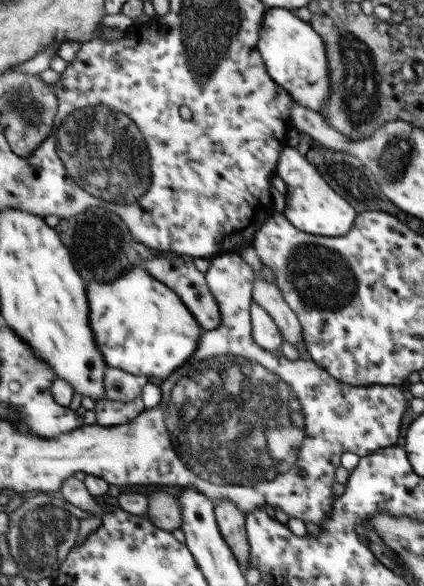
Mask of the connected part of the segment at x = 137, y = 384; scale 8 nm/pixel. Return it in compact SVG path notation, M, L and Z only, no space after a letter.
M107 366L105 390L108 400L129 402L141 395L144 378L120 368Z

